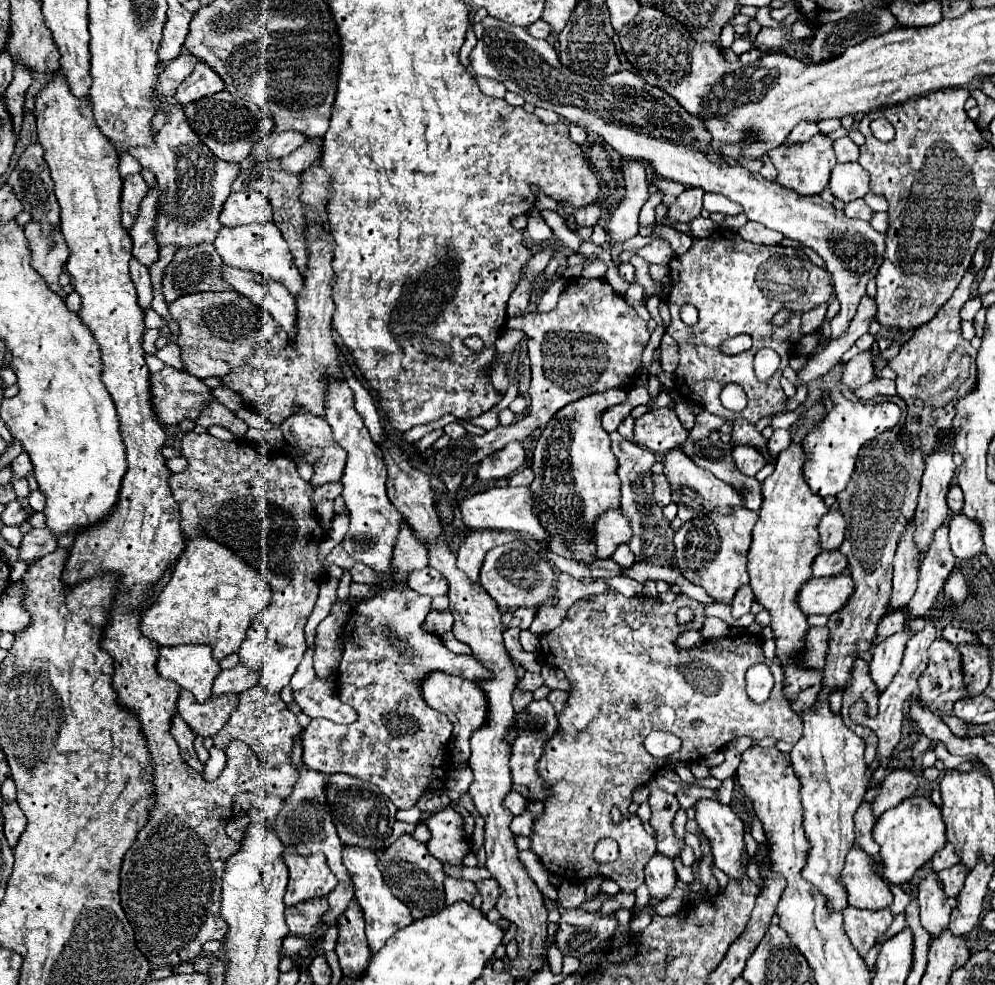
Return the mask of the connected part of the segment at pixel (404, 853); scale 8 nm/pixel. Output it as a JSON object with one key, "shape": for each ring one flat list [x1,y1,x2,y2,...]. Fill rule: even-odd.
{"shape":[[401,835,379,859,379,869,383,873,385,883,393,891,393,895,403,901,411,909,413,919,423,919,435,915,445,907,445,891,443,891,443,865,435,859,427,845,415,841,411,835]]}

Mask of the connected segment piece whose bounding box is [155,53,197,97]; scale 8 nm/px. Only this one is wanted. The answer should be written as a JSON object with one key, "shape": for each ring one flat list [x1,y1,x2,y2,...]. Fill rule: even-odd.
{"shape":[[181,53,177,59,167,63,163,73,159,75,159,83,155,85,155,93,159,97,173,97,177,87,193,73,197,59,191,53]]}

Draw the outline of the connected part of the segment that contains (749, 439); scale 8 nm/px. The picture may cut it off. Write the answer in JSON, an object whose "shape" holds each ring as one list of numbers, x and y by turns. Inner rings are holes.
{"shape":[[737,419,735,425,733,425,733,433,731,433,731,445,733,447,737,447,737,445,765,447,767,439,747,419]]}

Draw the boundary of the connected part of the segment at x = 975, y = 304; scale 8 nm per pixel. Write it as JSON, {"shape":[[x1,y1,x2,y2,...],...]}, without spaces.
{"shape":[[979,297,971,298,960,310,961,320,971,321,979,311]]}

